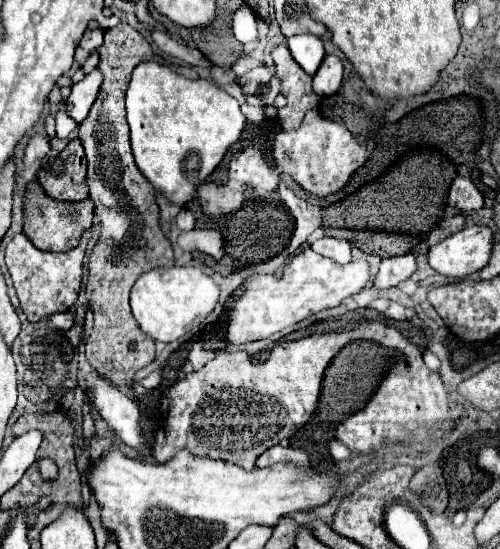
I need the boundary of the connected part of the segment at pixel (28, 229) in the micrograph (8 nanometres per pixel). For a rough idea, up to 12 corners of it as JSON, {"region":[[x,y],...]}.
{"region":[[39,182],[25,192],[23,234],[67,252],[93,224],[93,202],[57,202]]}

